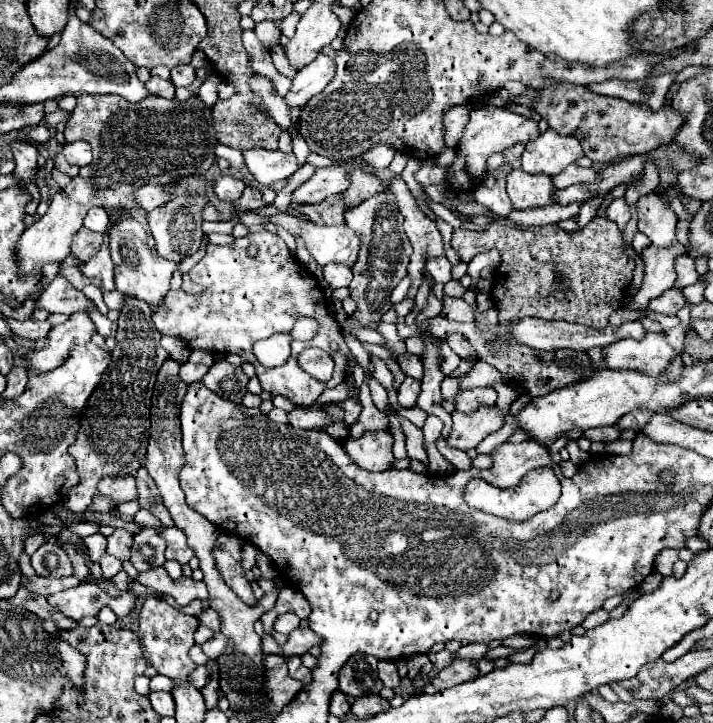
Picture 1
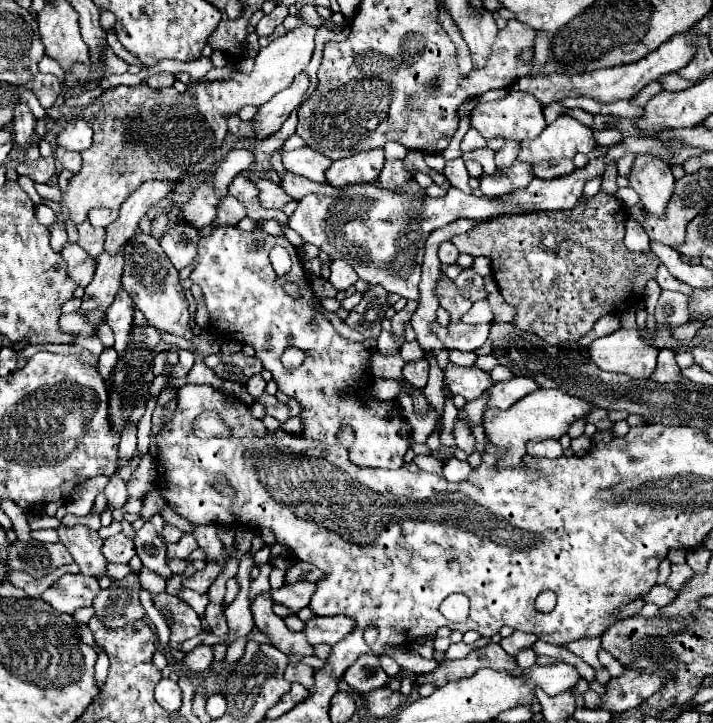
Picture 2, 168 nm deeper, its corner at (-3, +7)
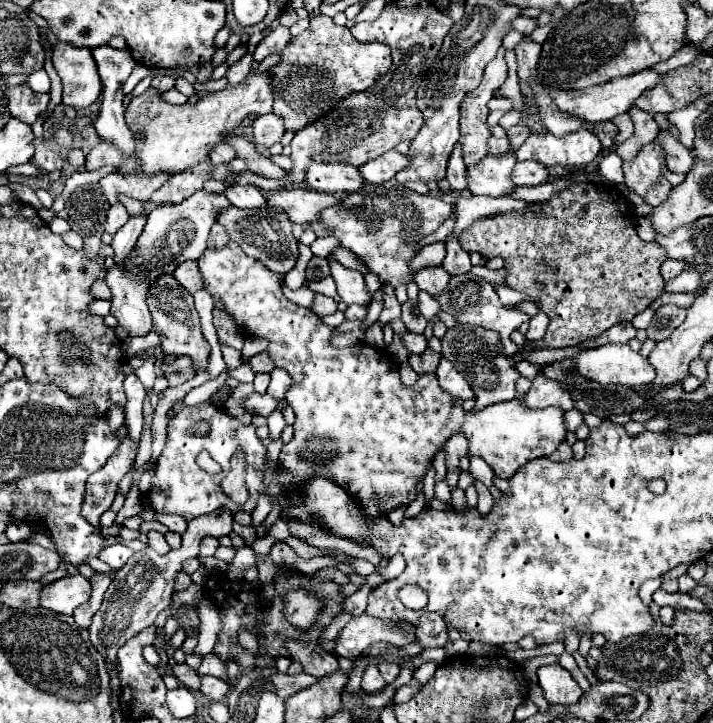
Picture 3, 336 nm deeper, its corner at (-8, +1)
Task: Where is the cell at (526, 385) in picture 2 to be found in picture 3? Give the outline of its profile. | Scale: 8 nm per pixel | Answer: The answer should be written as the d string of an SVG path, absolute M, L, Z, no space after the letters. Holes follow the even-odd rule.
M542 374L532 380L532 388L520 398L520 402L528 408L560 406L564 410L572 410L572 398L568 398L568 392L558 382L542 378Z

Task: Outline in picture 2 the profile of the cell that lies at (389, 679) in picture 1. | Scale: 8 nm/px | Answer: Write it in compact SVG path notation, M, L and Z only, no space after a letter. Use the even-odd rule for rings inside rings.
M379 656L379 662L381 662L381 668L387 672L389 678L393 678L393 676L397 676L401 672L399 664L393 658L389 658L389 656Z

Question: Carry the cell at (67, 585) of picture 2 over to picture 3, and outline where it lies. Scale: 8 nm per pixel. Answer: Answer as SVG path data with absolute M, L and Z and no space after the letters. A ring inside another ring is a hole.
M80 574L66 576L54 584L48 584L42 590L40 606L52 612L70 616L80 604L84 604L90 598L90 592L92 592L92 586L84 576Z

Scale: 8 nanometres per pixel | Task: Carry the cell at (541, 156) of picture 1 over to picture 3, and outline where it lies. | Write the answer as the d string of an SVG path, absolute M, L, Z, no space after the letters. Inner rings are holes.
M578 130L564 138L528 136L528 140L514 152L518 160L534 160L544 166L564 164L568 168L586 168L592 164L602 150L600 140L588 132Z

